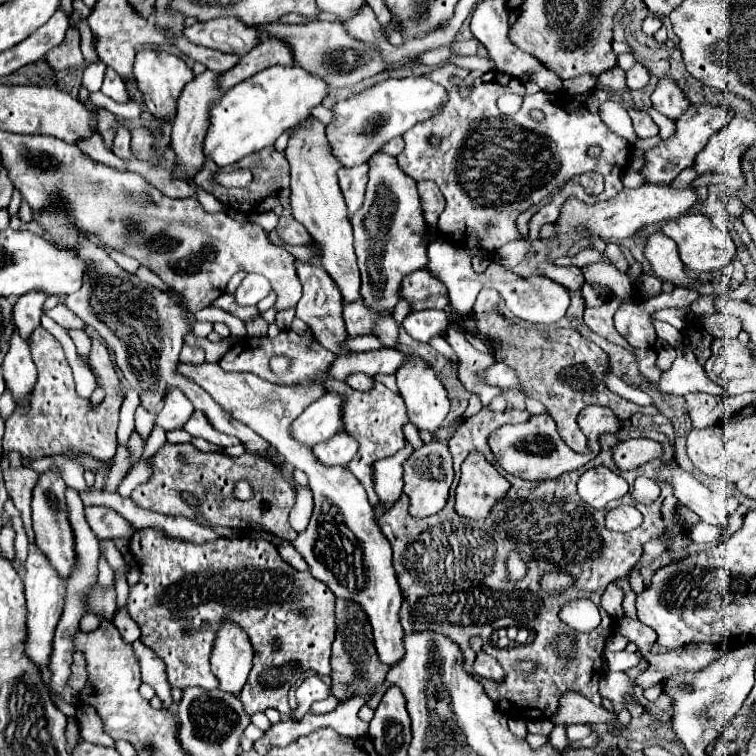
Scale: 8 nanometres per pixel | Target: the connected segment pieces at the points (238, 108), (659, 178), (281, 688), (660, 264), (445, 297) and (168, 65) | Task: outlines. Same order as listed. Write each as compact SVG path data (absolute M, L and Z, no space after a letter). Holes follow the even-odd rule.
M299 65L267 67L231 87L219 105L211 109L211 127L203 151L219 167L237 163L237 159L273 145L285 129L305 121L311 115L311 109L321 105L327 95L329 85L319 75L313 75Z
M689 105L689 109L683 113L683 117L675 121L677 133L671 139L661 141L657 147L653 147L645 153L645 169L643 169L645 183L671 183L687 165L691 165L691 161L695 159L699 149L703 149L707 145L709 137L713 133L721 131L725 127L725 123L729 123L733 117L735 117L735 113L729 109L723 109L723 107Z
M157 527L137 529L132 536L133 540L131 537L129 545L130 553L135 556L138 567L141 567L141 579L129 589L127 611L141 629L143 645L147 645L157 657L163 659L165 673L171 687L177 687L181 691L187 687L202 687L207 691L219 687L219 681L211 672L209 653L219 623L221 619L227 617L237 621L249 633L253 646L253 669L248 675L243 691L239 693L239 699L243 701L249 715L273 707L283 717L293 717L295 713L295 719L299 721L309 711L313 701L321 701L331 695L329 685L325 685L317 675L309 675L297 687L299 707L291 711L287 703L287 693L297 683L301 673L314 671L320 676L331 673L331 645L335 639L337 625L335 625L335 595L327 585L311 577L309 571L293 569L289 563L285 573L285 561L281 559L277 547L263 539L221 537L197 545L191 541L167 537ZM301 611L307 611L307 617L303 617ZM187 627L191 627L191 633L185 633ZM271 639L277 639L281 643L279 651L271 647Z
M661 231L651 233L647 237L643 255L645 255L645 259L649 261L649 267L653 269L653 273L659 279L673 283L675 287L695 289L697 281L691 279L685 273L685 265L679 259L679 253L675 249L675 243L669 237L665 237Z
M419 269L403 281L403 297L413 303L413 311L417 309L445 309L449 303L449 291L433 277L427 269Z
M139 51L135 55L135 65L133 65L133 75L137 79L139 91L145 97L145 105L151 111L153 117L159 121L173 121L177 113L177 99L183 91L183 87L193 81L193 71L191 67L177 55L171 55L167 51Z

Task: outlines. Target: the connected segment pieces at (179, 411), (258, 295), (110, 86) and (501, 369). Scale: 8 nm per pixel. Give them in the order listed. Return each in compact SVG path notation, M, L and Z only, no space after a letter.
M173 389L171 393L167 393L165 407L159 411L155 427L161 427L165 431L179 429L189 421L191 413L193 413L191 401L179 389Z
M247 275L235 291L237 305L257 305L271 291L269 281L263 275Z
M107 69L100 90L108 97L111 97L113 101L117 101L117 103L127 103L129 101L123 80L113 69Z
M495 363L483 371L477 371L477 379L483 379L487 385L499 387L499 389L511 389L511 387L519 389L515 373L507 365L501 365L501 363Z

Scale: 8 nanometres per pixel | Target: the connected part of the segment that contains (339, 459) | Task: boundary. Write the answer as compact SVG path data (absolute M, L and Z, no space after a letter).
M339 431L329 441L315 445L313 453L325 465L347 465L355 457L357 449L359 449L357 439L353 435L349 435L347 431Z

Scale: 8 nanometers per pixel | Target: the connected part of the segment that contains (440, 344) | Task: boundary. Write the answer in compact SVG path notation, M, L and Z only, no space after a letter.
M435 335L435 337L431 337L431 347L435 347L443 357L447 357L447 359L457 359L455 357L455 353L453 353L453 349L449 347L449 343L441 337L441 335Z

